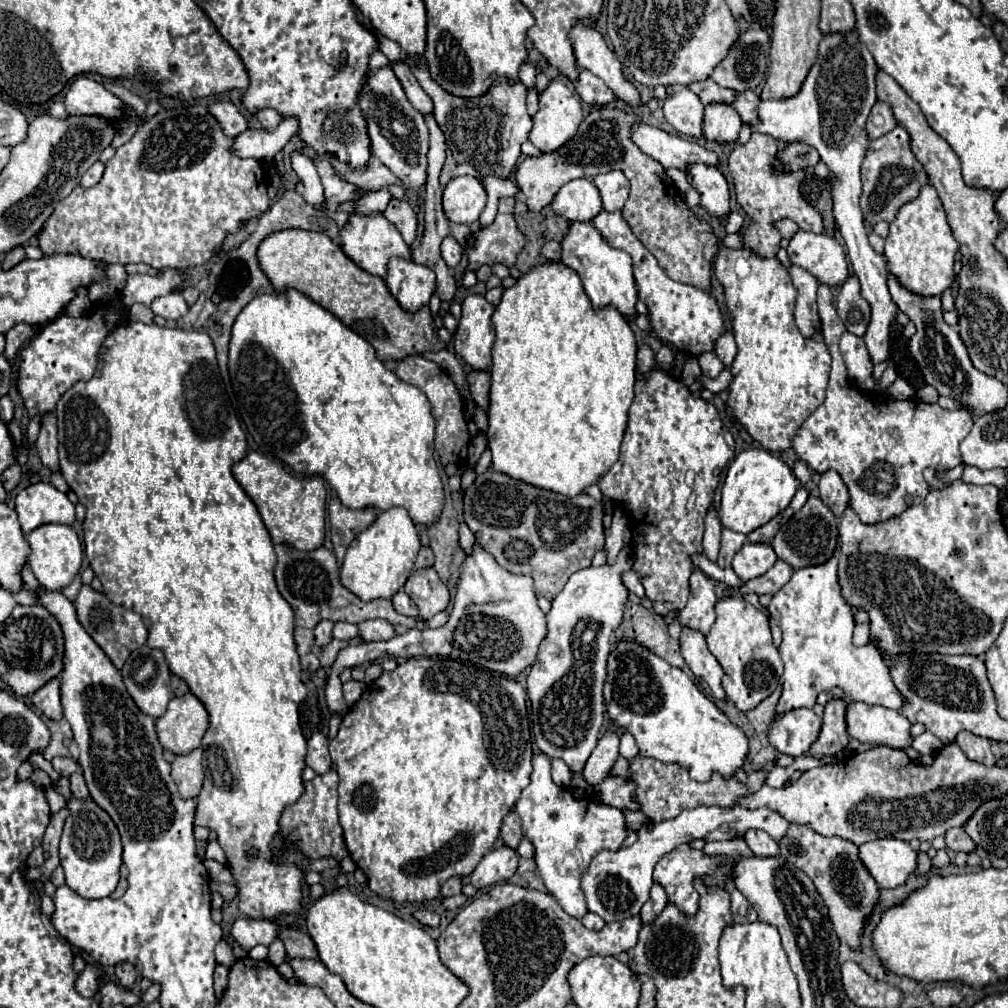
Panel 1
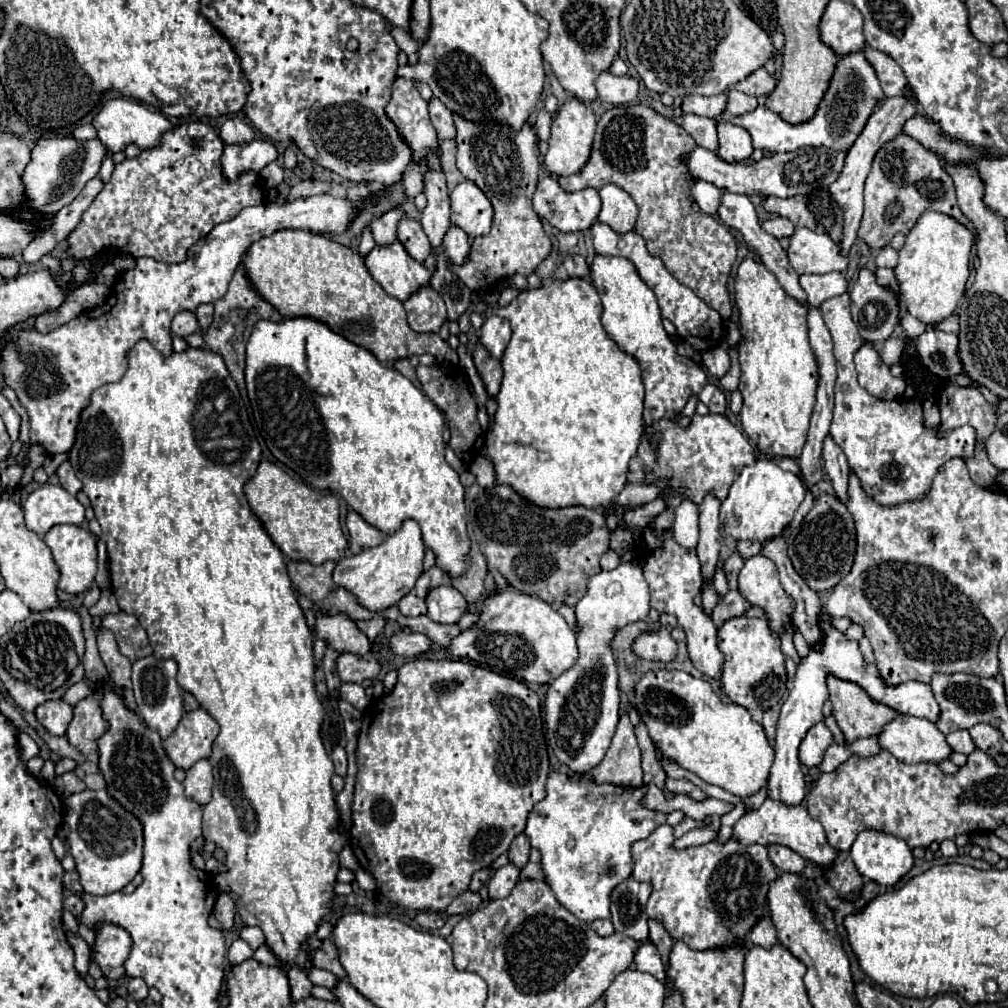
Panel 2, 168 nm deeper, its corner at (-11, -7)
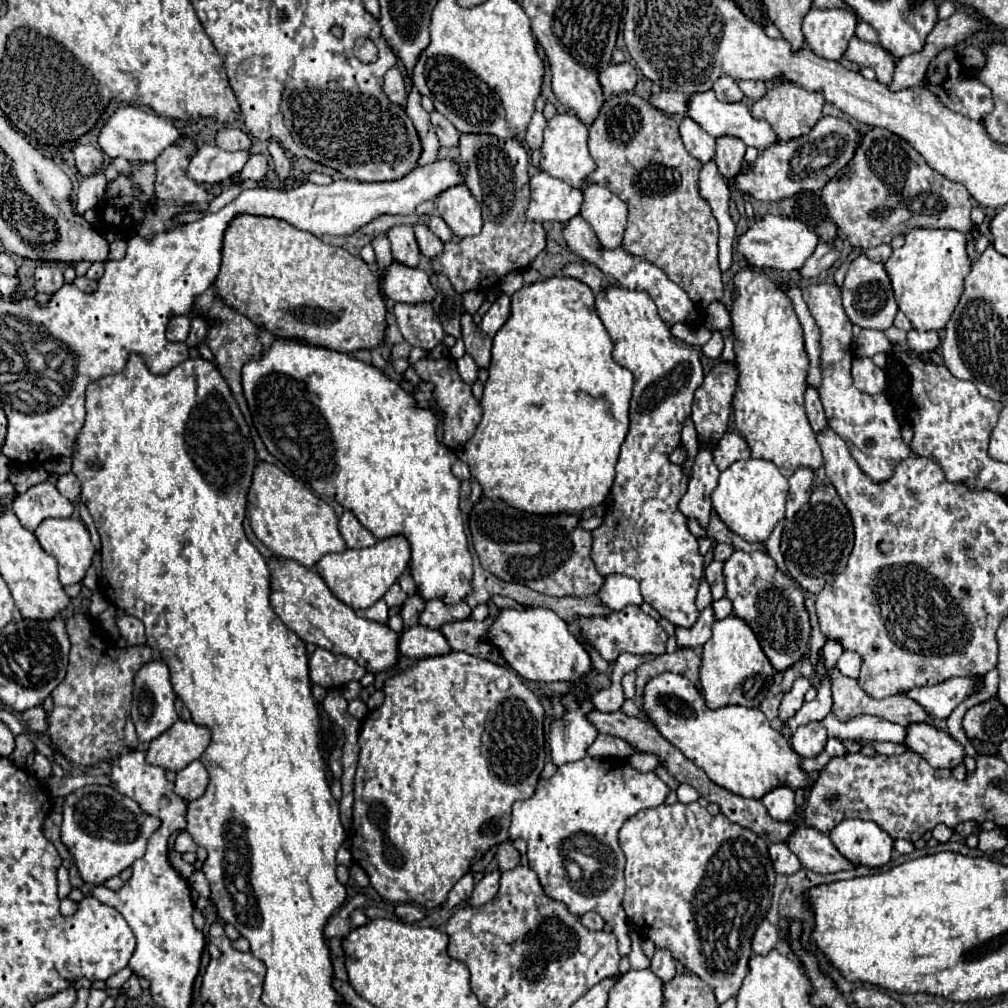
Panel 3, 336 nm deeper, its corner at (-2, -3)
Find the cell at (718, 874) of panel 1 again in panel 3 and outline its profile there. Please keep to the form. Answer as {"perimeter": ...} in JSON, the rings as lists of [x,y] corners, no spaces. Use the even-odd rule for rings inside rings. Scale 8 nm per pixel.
{"perimeter":[[[695,803],[657,805],[639,811],[619,831],[619,845],[627,857],[625,865],[625,899],[623,907],[633,921],[637,933],[655,943],[657,949],[667,949],[687,971],[701,977],[715,993],[719,1003],[735,997],[745,975],[749,973],[751,937],[767,917],[775,871],[769,859],[767,843],[747,827],[729,821],[723,813],[711,815]]]}

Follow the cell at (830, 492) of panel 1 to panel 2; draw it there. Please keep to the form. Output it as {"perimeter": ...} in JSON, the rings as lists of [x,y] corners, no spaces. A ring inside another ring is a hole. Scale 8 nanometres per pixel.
{"perimeter":[[[828,435],[824,439],[824,451],[822,451],[822,457],[824,457],[824,471],[828,473],[832,485],[834,485],[834,491],[836,491],[836,497],[846,503],[848,501],[848,475],[850,475],[850,467],[846,463],[846,455],[842,453],[842,449],[832,441],[832,437]]]}

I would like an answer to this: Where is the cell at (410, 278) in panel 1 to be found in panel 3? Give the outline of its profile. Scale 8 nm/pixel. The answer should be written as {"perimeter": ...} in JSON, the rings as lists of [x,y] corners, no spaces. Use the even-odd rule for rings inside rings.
{"perimeter":[[[397,303],[393,307],[393,313],[409,345],[429,351],[443,341],[445,333],[443,333],[441,321],[439,319],[435,321],[435,311],[429,303],[419,303],[419,305]]]}

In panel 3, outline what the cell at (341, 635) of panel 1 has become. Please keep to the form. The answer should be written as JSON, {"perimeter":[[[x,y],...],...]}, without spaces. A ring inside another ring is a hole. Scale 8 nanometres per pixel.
{"perimeter":[[[379,599],[375,605],[357,611],[357,615],[365,617],[365,619],[371,619],[371,621],[377,621],[377,623],[385,623],[387,621],[387,609],[389,609],[387,603],[383,599]]]}

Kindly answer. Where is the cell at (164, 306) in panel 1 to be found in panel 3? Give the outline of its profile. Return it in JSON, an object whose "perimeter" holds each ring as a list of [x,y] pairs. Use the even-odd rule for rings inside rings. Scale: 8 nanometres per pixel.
{"perimeter":[[[187,315],[173,317],[167,325],[167,339],[169,341],[185,341],[189,335],[189,327],[191,327],[191,321]]]}

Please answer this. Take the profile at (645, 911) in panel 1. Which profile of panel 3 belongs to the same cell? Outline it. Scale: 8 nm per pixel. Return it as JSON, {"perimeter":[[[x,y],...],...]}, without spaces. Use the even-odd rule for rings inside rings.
{"perimeter":[[[657,949],[655,951],[649,969],[657,977],[661,977],[661,981],[665,981],[665,983],[669,983],[677,975],[677,963],[675,963],[673,955],[669,955],[669,951],[665,951],[665,949]]]}

